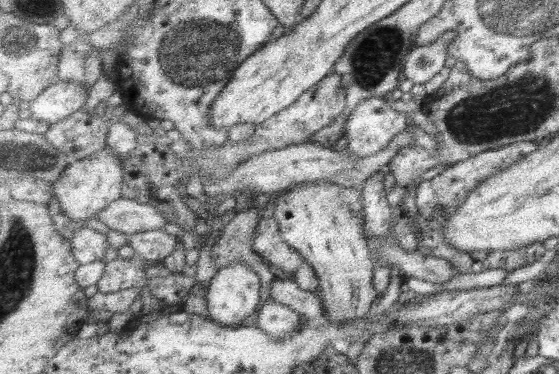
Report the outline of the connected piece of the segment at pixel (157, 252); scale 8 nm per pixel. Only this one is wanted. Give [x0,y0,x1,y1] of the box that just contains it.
[127,229,181,262]

